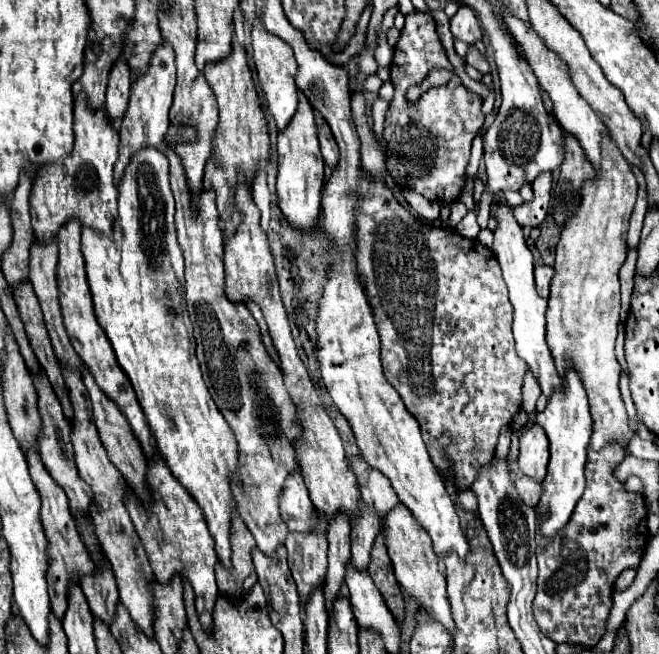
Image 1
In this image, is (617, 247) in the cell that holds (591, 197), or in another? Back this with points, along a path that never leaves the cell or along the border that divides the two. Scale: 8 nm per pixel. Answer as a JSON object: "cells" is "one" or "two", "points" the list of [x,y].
{"cells":"one","points":[[593,221],[605,242]]}

